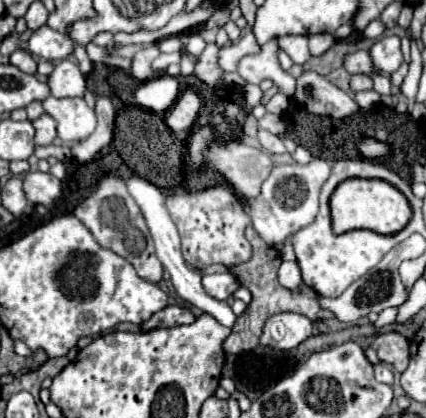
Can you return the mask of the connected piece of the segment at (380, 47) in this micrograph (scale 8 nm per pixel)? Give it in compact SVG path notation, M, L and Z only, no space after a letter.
M385 36L385 38L377 40L369 50L369 56L373 60L375 70L379 70L383 74L395 72L403 62L399 46L401 46L399 36Z

